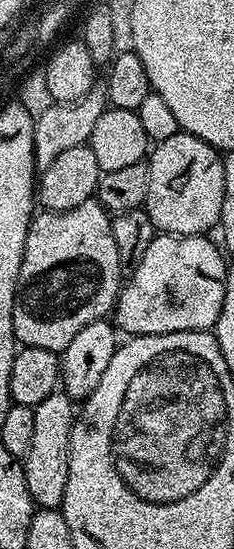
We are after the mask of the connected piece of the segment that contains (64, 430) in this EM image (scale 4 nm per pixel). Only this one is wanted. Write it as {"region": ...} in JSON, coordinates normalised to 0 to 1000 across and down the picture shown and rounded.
{"region":[[[269,716],[197,723],[197,730],[145,743],[145,796],[128,803],[128,825],[98,831],[94,849],[128,905],[158,925],[239,927],[269,918],[291,874],[291,820],[312,769],[312,729]]]}

